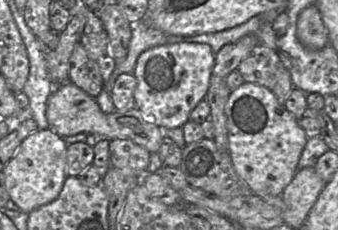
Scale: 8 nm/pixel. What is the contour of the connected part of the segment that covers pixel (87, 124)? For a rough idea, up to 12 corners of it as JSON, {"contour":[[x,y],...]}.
{"contour":[[72,82],[47,100],[48,129],[127,139],[158,153],[164,131],[136,107],[105,114]]}

